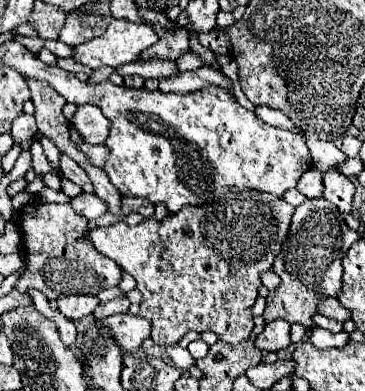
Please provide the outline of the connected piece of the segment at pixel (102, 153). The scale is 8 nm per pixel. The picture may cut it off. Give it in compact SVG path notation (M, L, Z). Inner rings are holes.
M69 128L69 134L71 134L71 140L79 146L79 150L87 156L87 160L93 166L97 166L97 168L105 166L105 158L109 158L109 148L107 146L89 146L87 142L81 142L81 138L77 138L77 134L73 134L73 128Z

